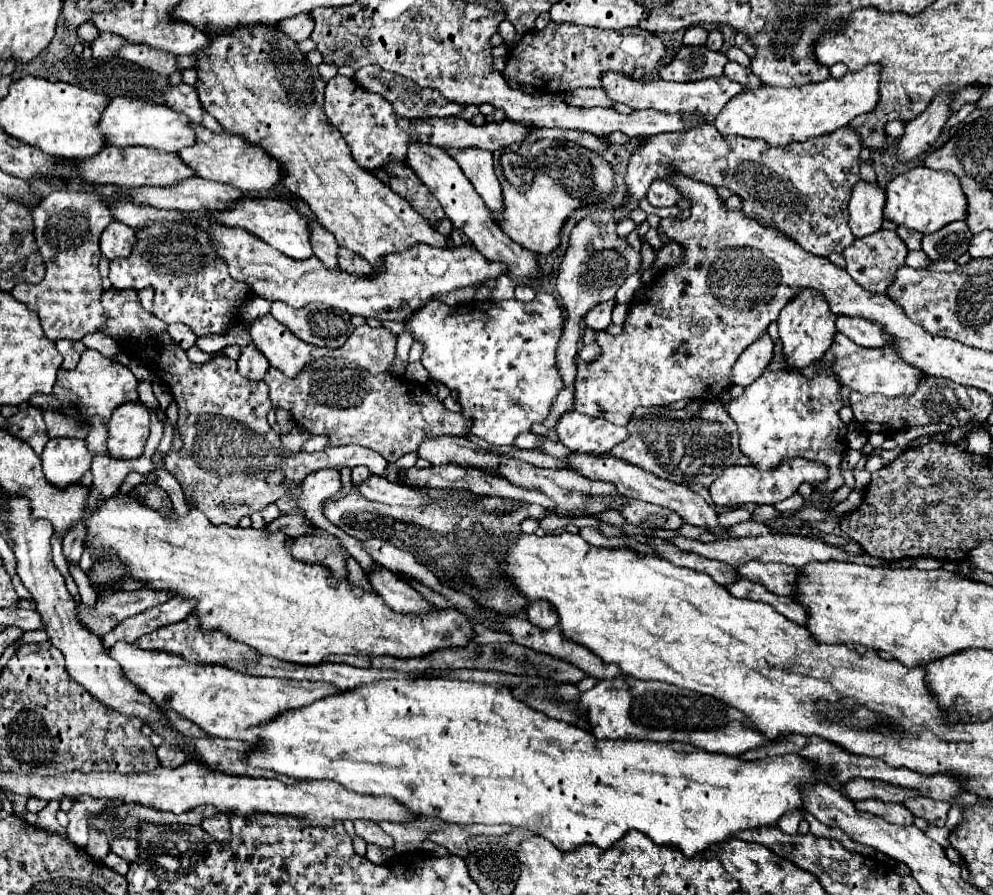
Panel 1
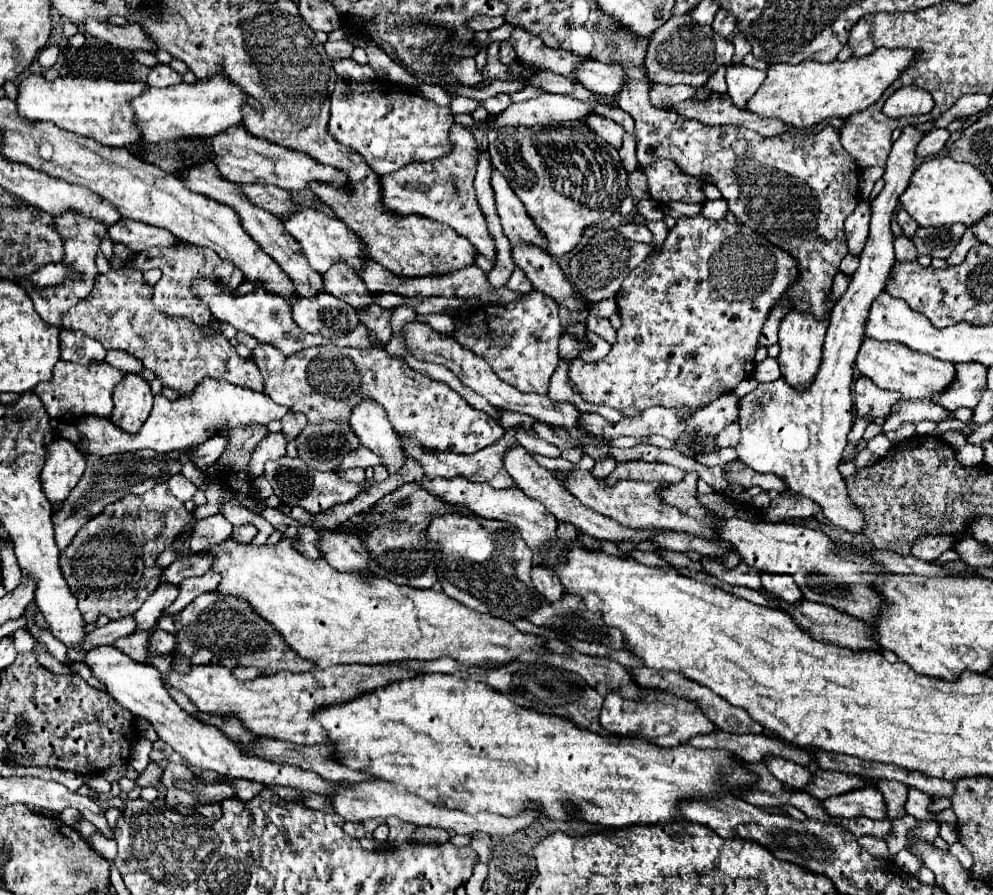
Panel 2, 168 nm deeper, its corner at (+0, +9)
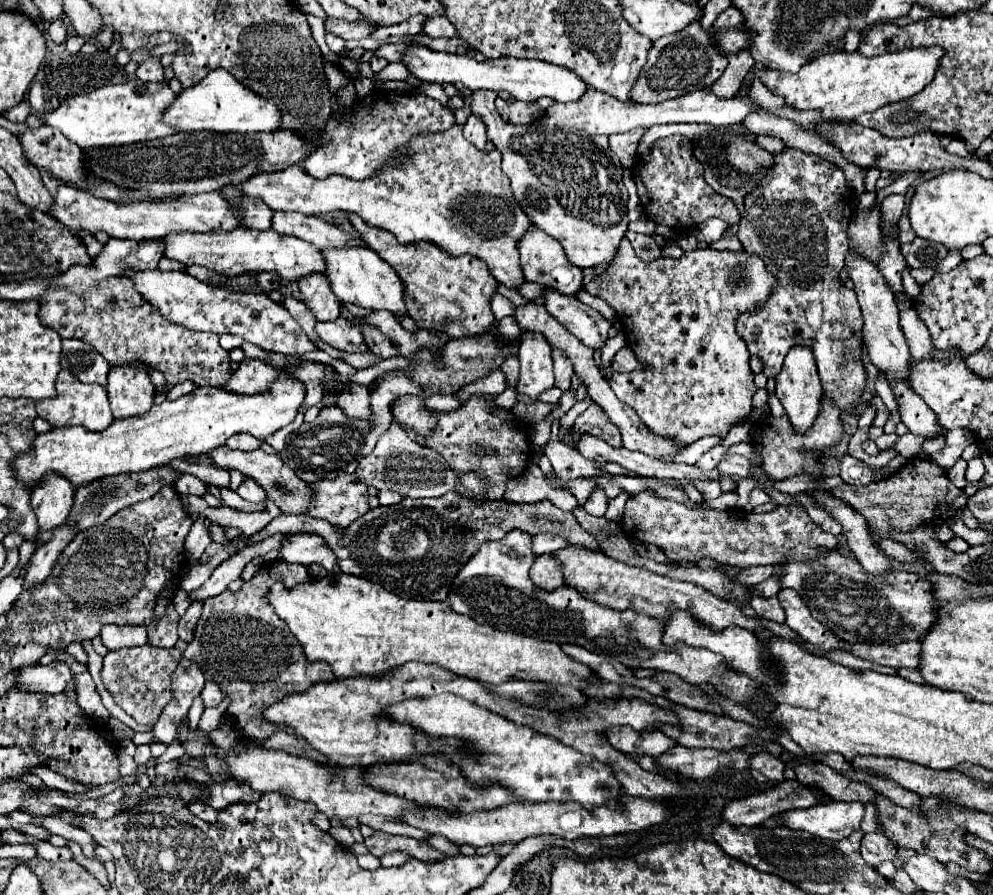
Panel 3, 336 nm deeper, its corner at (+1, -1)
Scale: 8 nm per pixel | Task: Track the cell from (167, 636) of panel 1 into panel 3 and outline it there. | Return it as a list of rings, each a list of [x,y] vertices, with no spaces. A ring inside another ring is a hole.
[[[283,558],[265,564],[249,582],[245,582],[239,592],[225,590],[217,598],[207,598],[203,602],[203,614],[193,632],[193,642],[185,648],[183,656],[199,662],[201,670],[209,682],[221,684],[221,690],[229,694],[231,706],[227,708],[229,724],[243,736],[267,738],[283,728],[269,724],[263,718],[263,710],[273,702],[281,700],[287,692],[307,690],[315,682],[333,680],[333,672],[325,662],[309,662],[303,648],[297,644],[289,628],[277,618],[273,608],[267,604],[265,594],[277,582],[285,582],[287,588],[295,584],[309,582],[311,576],[301,564],[289,564]]]

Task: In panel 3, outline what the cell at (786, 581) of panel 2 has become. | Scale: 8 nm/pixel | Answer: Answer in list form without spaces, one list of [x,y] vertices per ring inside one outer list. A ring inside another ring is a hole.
[[[783,588],[781,594],[777,594],[777,598],[785,610],[785,624],[793,632],[797,632],[801,638],[805,638],[825,650],[831,650],[831,648],[843,650],[841,640],[811,616],[809,608],[801,602],[801,598],[797,596],[795,590]]]

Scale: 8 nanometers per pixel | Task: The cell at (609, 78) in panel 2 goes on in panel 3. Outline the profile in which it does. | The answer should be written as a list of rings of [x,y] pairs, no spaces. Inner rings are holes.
[[[411,46],[405,52],[403,64],[409,68],[409,72],[423,80],[423,82],[451,82],[451,84],[463,84],[469,90],[481,90],[489,88],[495,92],[509,92],[515,100],[525,100],[525,102],[535,102],[541,96],[549,96],[557,102],[575,102],[589,90],[591,86],[587,82],[581,82],[577,74],[571,70],[565,70],[565,66],[555,66],[549,62],[541,60],[519,60],[519,58],[497,58],[497,60],[487,60],[487,62],[477,62],[469,56],[457,56],[457,54],[447,54],[447,52],[433,52],[425,46]]]

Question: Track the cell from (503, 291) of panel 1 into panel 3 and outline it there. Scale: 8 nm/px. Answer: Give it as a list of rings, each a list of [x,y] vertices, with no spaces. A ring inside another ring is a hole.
[[[471,116],[467,122],[465,122],[465,136],[469,142],[473,142],[479,150],[485,148],[485,142],[487,142],[487,136],[485,136],[485,124],[479,116]]]

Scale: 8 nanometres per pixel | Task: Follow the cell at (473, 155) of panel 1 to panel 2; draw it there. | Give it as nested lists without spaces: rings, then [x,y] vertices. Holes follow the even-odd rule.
[[[492,170],[492,188],[496,194],[498,216],[510,244],[516,246],[524,242],[546,250],[546,236],[542,236],[540,228],[534,224],[534,220],[530,220],[524,204],[518,200],[518,196],[512,192],[512,188],[506,184],[506,178],[498,170]]]

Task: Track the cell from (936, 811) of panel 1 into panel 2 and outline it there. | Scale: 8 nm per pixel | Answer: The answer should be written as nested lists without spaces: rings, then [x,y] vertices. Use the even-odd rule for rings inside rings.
[[[866,778],[866,782],[872,788],[878,788],[884,794],[886,800],[886,810],[890,814],[890,818],[902,818],[906,814],[904,804],[908,800],[908,786],[904,786],[902,782],[896,780],[884,780],[884,778]]]

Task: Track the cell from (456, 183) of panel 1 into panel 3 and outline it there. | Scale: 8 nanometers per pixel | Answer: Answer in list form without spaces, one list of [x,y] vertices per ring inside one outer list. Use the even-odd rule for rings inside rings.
[[[551,286],[543,288],[545,308],[551,316],[555,316],[569,332],[573,332],[585,346],[601,348],[607,340],[607,330],[611,324],[593,308],[583,304],[577,296],[561,294]]]

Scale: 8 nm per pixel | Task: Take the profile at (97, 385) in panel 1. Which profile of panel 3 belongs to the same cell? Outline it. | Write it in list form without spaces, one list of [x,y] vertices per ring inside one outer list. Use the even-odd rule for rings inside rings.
[[[61,370],[59,376],[57,376],[57,382],[55,382],[55,388],[57,388],[55,398],[45,398],[45,400],[37,402],[39,418],[45,418],[53,428],[65,428],[65,426],[81,424],[89,430],[101,432],[113,422],[105,386],[101,386],[101,384],[83,384],[71,372]]]

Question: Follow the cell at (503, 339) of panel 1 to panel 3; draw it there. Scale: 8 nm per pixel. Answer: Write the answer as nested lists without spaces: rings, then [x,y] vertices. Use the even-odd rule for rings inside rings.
[[[523,332],[517,346],[517,358],[521,372],[517,378],[517,390],[537,398],[553,388],[553,348],[543,334]]]

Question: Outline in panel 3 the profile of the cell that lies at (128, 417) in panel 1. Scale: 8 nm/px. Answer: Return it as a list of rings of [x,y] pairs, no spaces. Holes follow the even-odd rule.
[[[143,364],[111,368],[107,392],[115,420],[149,412],[155,398],[155,386],[151,384],[147,366]]]

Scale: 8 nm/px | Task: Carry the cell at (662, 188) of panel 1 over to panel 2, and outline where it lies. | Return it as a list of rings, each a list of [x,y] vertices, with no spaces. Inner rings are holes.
[[[656,160],[644,168],[648,178],[648,194],[658,204],[670,204],[674,200],[704,204],[706,196],[702,186],[706,180],[702,176],[684,174],[672,160]]]

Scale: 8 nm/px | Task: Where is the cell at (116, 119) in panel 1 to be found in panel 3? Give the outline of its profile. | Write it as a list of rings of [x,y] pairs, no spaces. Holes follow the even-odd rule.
[[[217,68],[209,72],[197,86],[183,90],[163,114],[163,122],[177,132],[225,132],[225,134],[249,134],[249,132],[273,132],[281,124],[281,114],[275,104],[257,96],[235,80],[227,70]]]

